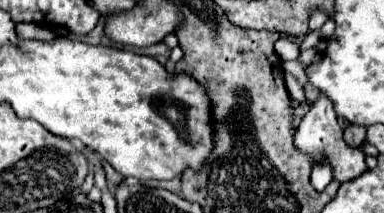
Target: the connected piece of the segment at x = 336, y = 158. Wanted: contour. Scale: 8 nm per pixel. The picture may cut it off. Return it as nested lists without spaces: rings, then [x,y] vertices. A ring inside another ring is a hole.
[[[319,96],[319,100],[315,104],[311,104],[311,110],[301,120],[301,124],[299,124],[297,132],[295,132],[293,142],[295,142],[297,150],[301,150],[303,154],[307,154],[309,158],[313,158],[313,164],[317,164],[317,162],[329,162],[331,168],[333,168],[333,180],[337,180],[341,184],[357,178],[359,174],[363,174],[367,170],[363,148],[361,146],[359,148],[347,146],[347,142],[343,140],[343,130],[341,130],[339,122],[337,122],[333,104],[325,96]]]

